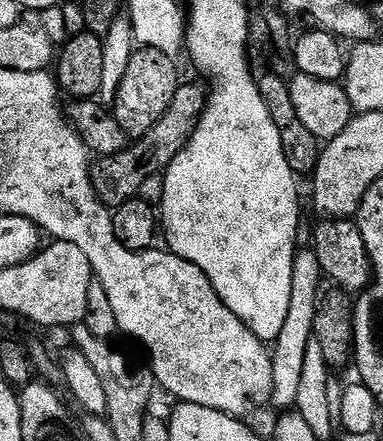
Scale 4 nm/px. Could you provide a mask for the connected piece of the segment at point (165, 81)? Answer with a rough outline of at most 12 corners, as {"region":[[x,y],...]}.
{"region":[[138,47],[111,115],[131,138],[167,114],[174,57]]}

